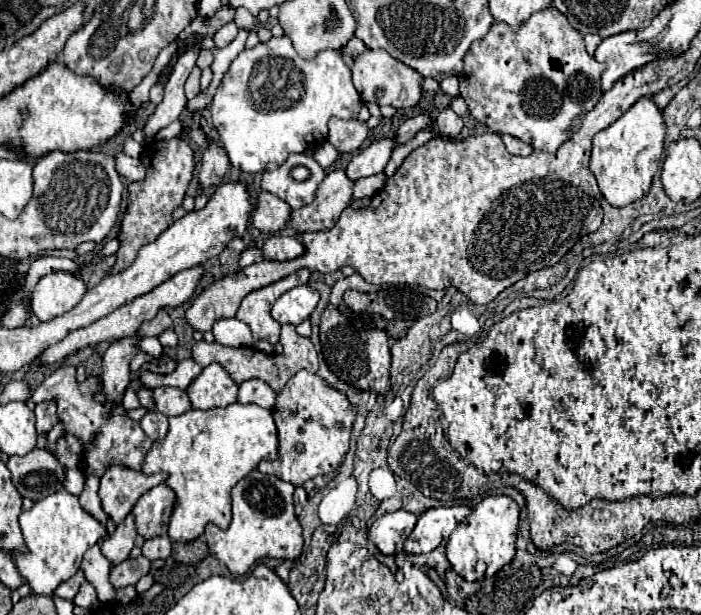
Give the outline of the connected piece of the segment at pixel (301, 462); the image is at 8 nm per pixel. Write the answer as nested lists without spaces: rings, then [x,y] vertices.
[[[300,370],[278,392],[272,414],[278,428],[278,458],[260,462],[260,472],[272,474],[294,486],[302,486],[306,480],[330,474],[338,468],[348,452],[350,430],[356,416],[354,406],[350,406],[344,394],[330,388],[320,376]]]

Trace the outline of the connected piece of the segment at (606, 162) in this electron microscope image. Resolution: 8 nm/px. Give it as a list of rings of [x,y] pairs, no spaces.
[[[640,98],[626,114],[622,114],[610,128],[594,136],[590,172],[598,180],[600,192],[614,208],[628,206],[640,200],[658,170],[660,154],[664,150],[664,120],[652,98]]]

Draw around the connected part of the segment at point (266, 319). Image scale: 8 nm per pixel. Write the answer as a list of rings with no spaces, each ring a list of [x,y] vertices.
[[[300,270],[300,274],[290,274],[266,288],[250,292],[240,304],[236,318],[246,322],[254,334],[254,339],[267,340],[275,345],[280,338],[280,324],[270,316],[270,308],[290,288],[304,286],[310,280],[310,270]]]

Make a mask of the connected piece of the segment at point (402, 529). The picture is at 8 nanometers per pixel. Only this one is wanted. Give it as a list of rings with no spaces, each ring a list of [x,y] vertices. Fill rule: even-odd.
[[[396,510],[380,516],[372,522],[368,530],[368,538],[378,546],[382,554],[398,554],[402,552],[404,540],[416,526],[418,516],[408,510]]]

